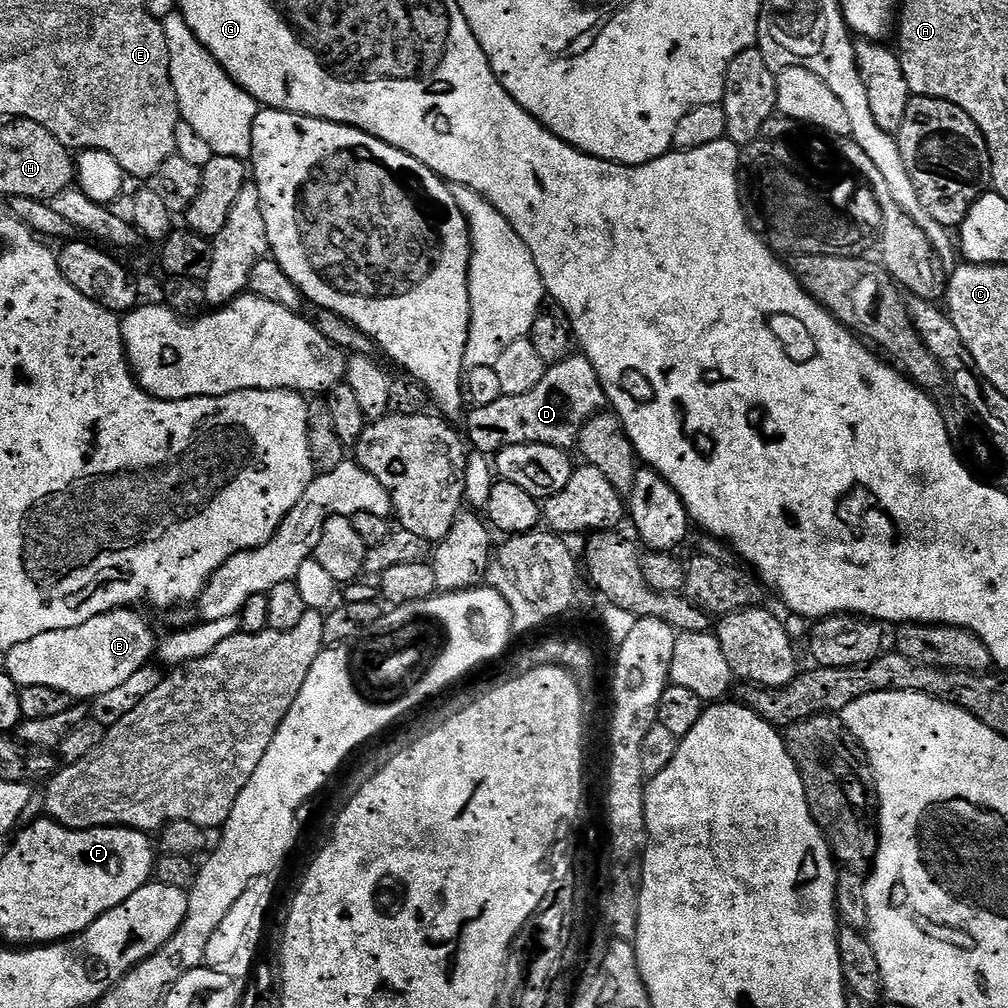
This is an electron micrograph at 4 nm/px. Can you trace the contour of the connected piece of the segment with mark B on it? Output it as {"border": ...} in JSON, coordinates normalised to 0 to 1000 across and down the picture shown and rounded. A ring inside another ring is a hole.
{"border":[[[134,602],[115,603],[105,609],[97,609],[81,621],[73,621],[69,625],[50,625],[46,629],[38,629],[38,633],[30,633],[30,637],[15,639],[7,644],[8,660],[6,666],[11,675],[21,683],[30,681],[54,681],[54,685],[62,685],[75,696],[91,696],[94,690],[107,690],[127,679],[143,663],[143,658],[157,647],[157,631],[151,628],[151,619]]]}

